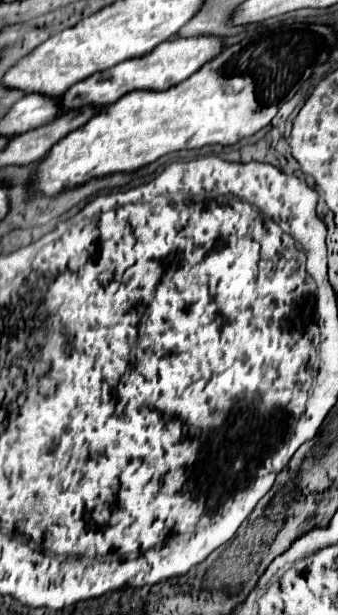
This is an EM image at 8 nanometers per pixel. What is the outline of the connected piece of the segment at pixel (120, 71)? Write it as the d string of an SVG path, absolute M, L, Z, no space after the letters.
M191 37L191 39L169 39L165 43L161 43L159 47L155 47L151 53L135 57L135 59L127 59L107 71L95 73L79 83L75 83L69 91L65 91L57 103L59 103L59 113L67 113L67 111L75 111L81 109L85 105L91 107L105 107L115 103L117 99L121 99L123 95L137 91L137 89L145 89L145 91L163 91L169 89L181 81L185 81L187 77L191 77L195 73L195 69L199 69L203 63L211 61L215 53L221 53L221 39L219 37Z

